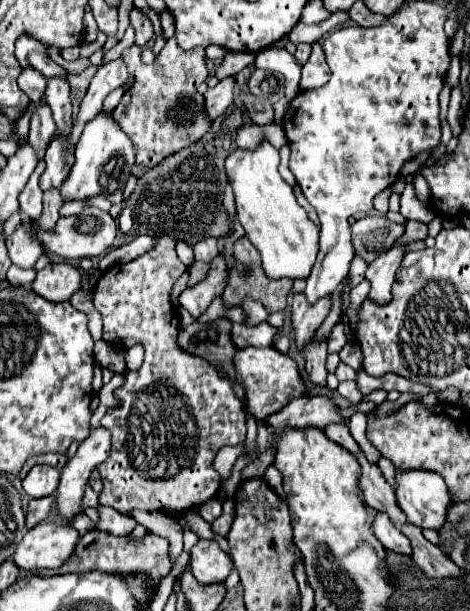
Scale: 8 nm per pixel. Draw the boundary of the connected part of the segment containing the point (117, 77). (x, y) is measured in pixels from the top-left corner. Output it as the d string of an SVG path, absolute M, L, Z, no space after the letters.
M119 57L115 61L109 61L109 63L103 63L99 67L95 77L91 79L87 95L83 97L83 103L81 103L81 109L79 109L77 115L77 122L73 126L73 135L71 135L73 143L77 143L77 139L83 131L83 125L101 111L103 99L113 89L123 87L127 83L127 79L129 79L129 69L127 69L127 63L123 61L123 57Z

